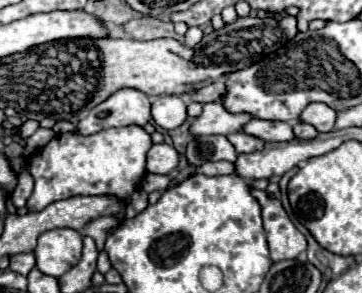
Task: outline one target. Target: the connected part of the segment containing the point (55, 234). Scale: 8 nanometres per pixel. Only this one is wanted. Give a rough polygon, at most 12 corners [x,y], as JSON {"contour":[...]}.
{"contour":[[77,230],[43,232],[35,248],[37,268],[63,276],[81,260]]}

